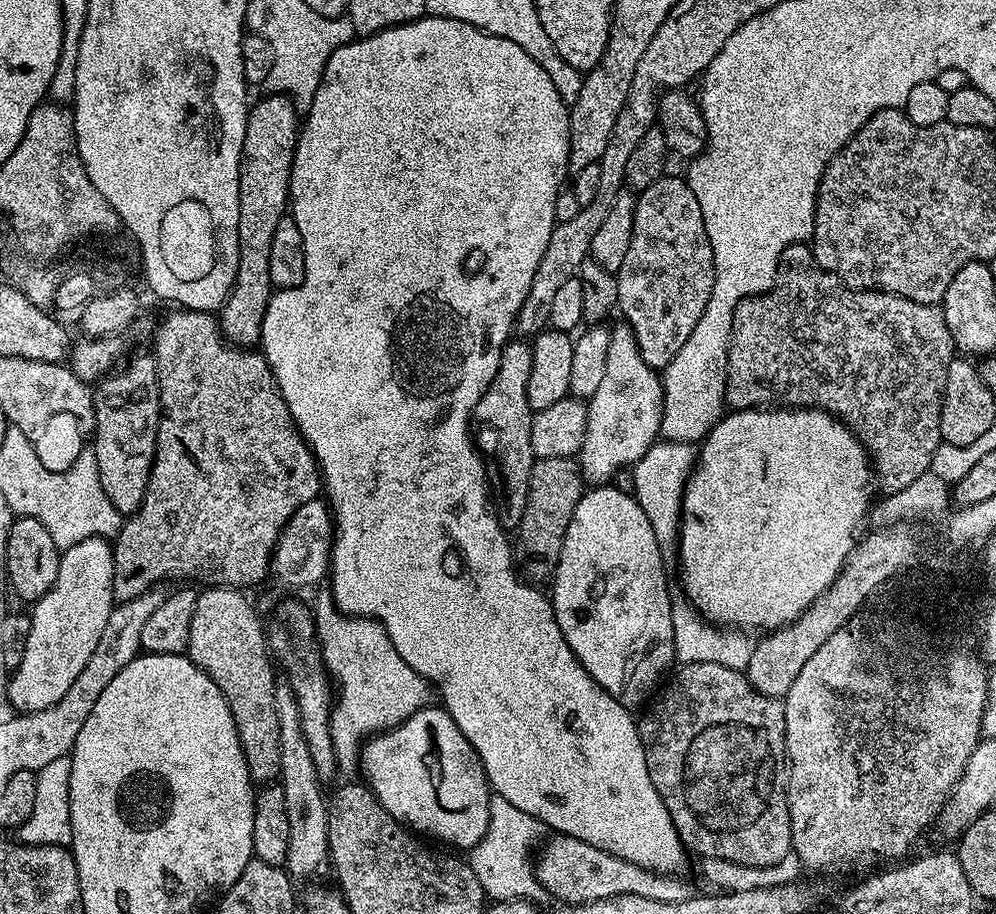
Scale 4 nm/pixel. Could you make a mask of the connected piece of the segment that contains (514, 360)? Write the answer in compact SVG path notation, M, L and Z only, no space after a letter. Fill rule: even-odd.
M512 338L500 349L498 372L494 382L482 394L474 413L475 423L488 424L496 435L496 448L500 451L500 476L504 479L504 496L508 499L508 520L512 526L519 525L520 516L526 506L526 494L530 486L530 474L534 457L530 446L530 426L534 415L526 398L526 382L530 382L530 362L532 345L527 339Z

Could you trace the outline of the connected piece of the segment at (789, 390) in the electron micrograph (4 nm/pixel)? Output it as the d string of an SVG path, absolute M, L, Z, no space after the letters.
M807 243L791 244L782 250L780 261L776 267L776 279L767 292L758 296L748 296L732 315L732 329L728 339L728 369L726 370L726 390L724 403L729 409L758 408L821 408L843 422L855 436L864 443L864 448L871 457L875 479L885 488L885 493L900 491L914 482L916 478L926 474L932 467L932 455L940 439L940 415L944 390L949 387L950 373L953 371L952 356L957 355L956 344L950 334L950 326L946 326L944 310L940 304L923 304L910 298L895 296L889 292L865 292L862 288L851 288L828 272L814 258L811 247Z

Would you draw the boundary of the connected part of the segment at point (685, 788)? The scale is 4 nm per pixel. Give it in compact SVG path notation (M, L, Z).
M694 662L685 664L681 672L668 684L668 689L660 696L660 701L638 720L642 750L646 754L646 770L654 790L662 798L670 818L680 835L680 841L689 853L697 852L697 857L718 858L751 868L774 866L792 852L792 835L790 834L790 810L788 809L788 762L784 755L786 742L786 718L783 703L775 696L762 694L748 681L747 675L739 668L718 666L718 662Z

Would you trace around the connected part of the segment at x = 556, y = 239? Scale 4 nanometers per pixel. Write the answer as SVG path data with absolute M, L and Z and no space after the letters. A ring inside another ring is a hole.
M600 188L594 194L594 201L583 205L570 222L559 222L550 234L550 243L546 245L546 254L542 254L542 262L538 262L538 270L534 274L534 282L530 282L530 290L526 294L526 302L516 315L515 331L521 337L532 338L549 327L550 306L556 292L572 276L577 275L584 260L589 257L591 239L602 226L607 211L614 206L614 200L604 200L600 196Z

